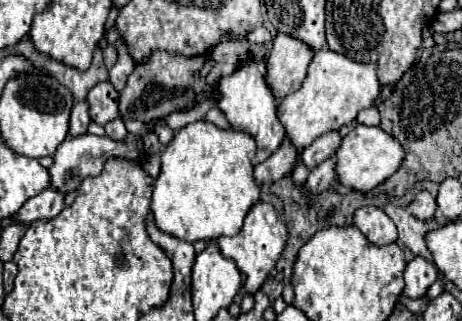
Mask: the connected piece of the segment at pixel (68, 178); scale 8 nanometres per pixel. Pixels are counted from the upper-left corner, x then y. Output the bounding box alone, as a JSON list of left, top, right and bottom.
[50,134,144,196]

